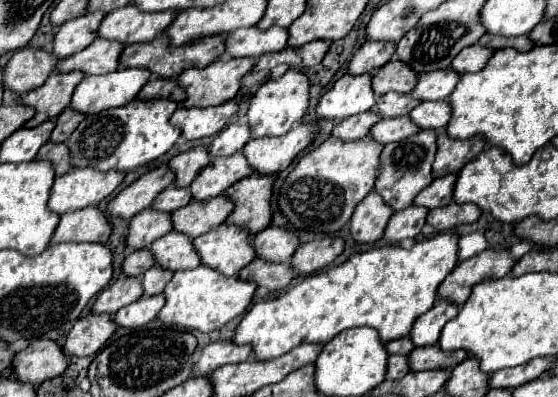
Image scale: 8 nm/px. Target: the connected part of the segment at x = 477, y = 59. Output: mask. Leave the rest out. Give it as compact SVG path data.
M470 45L466 49L462 49L462 53L458 53L452 61L452 67L458 71L458 73L474 73L474 71L480 71L486 67L488 59L492 57L496 49L492 47L486 47L486 45Z

